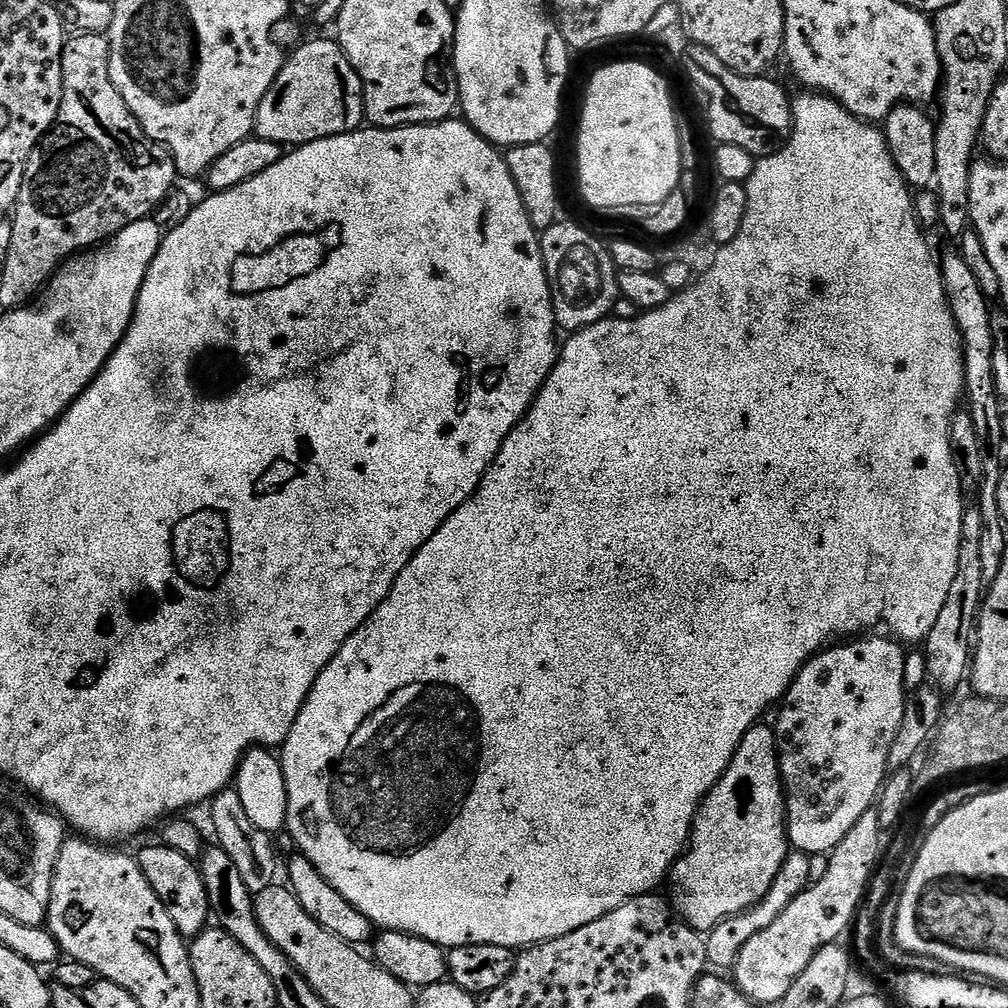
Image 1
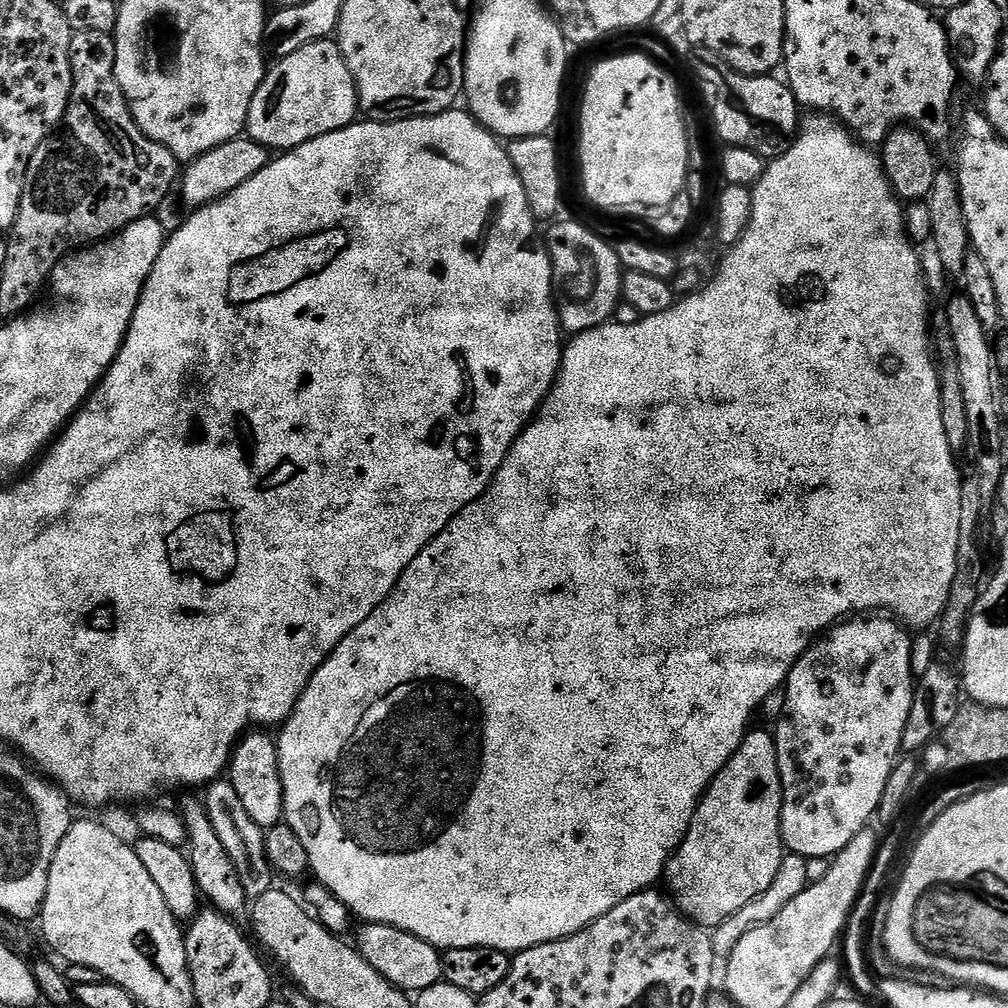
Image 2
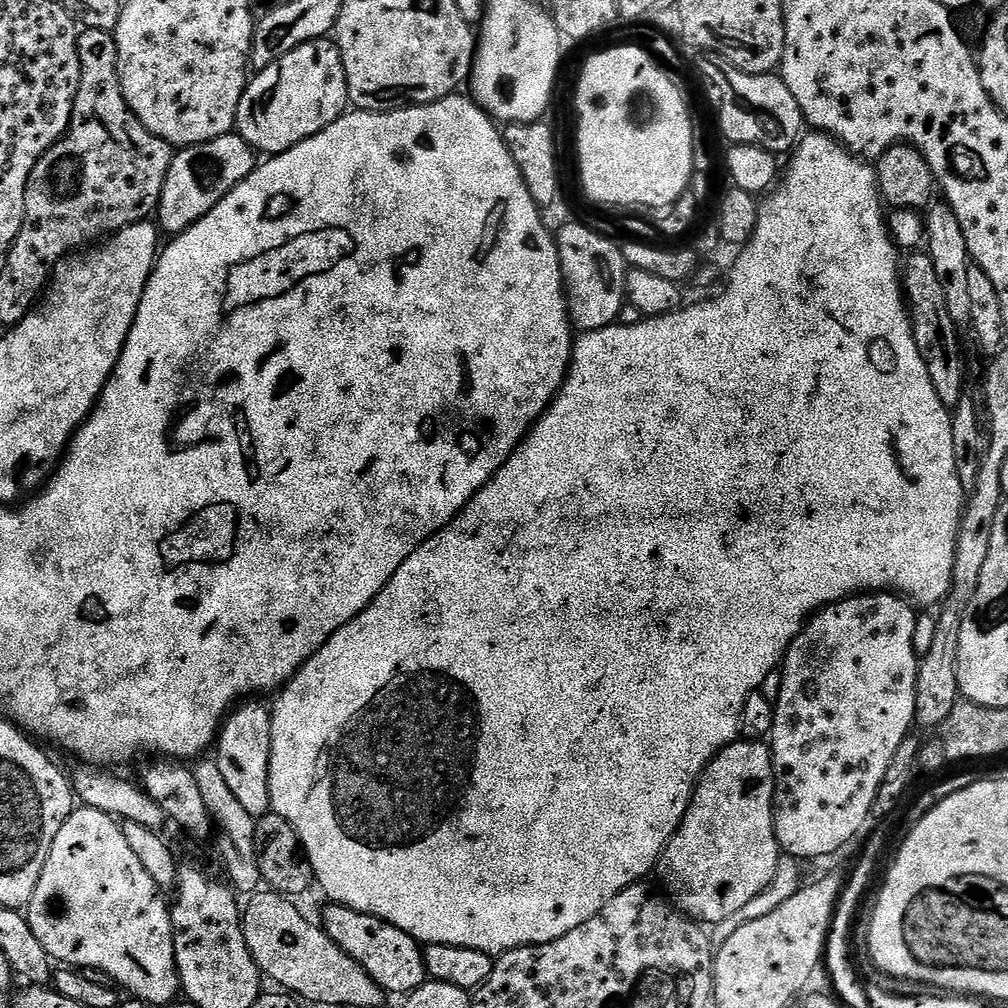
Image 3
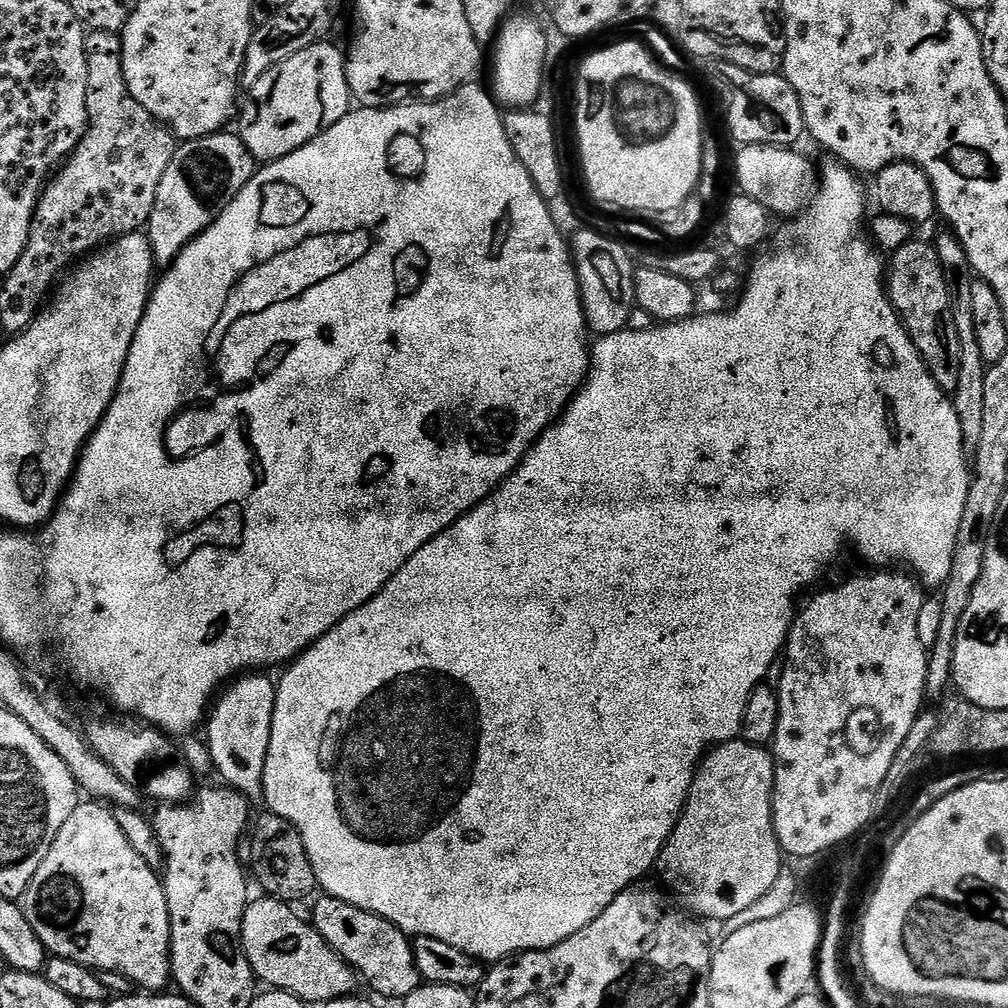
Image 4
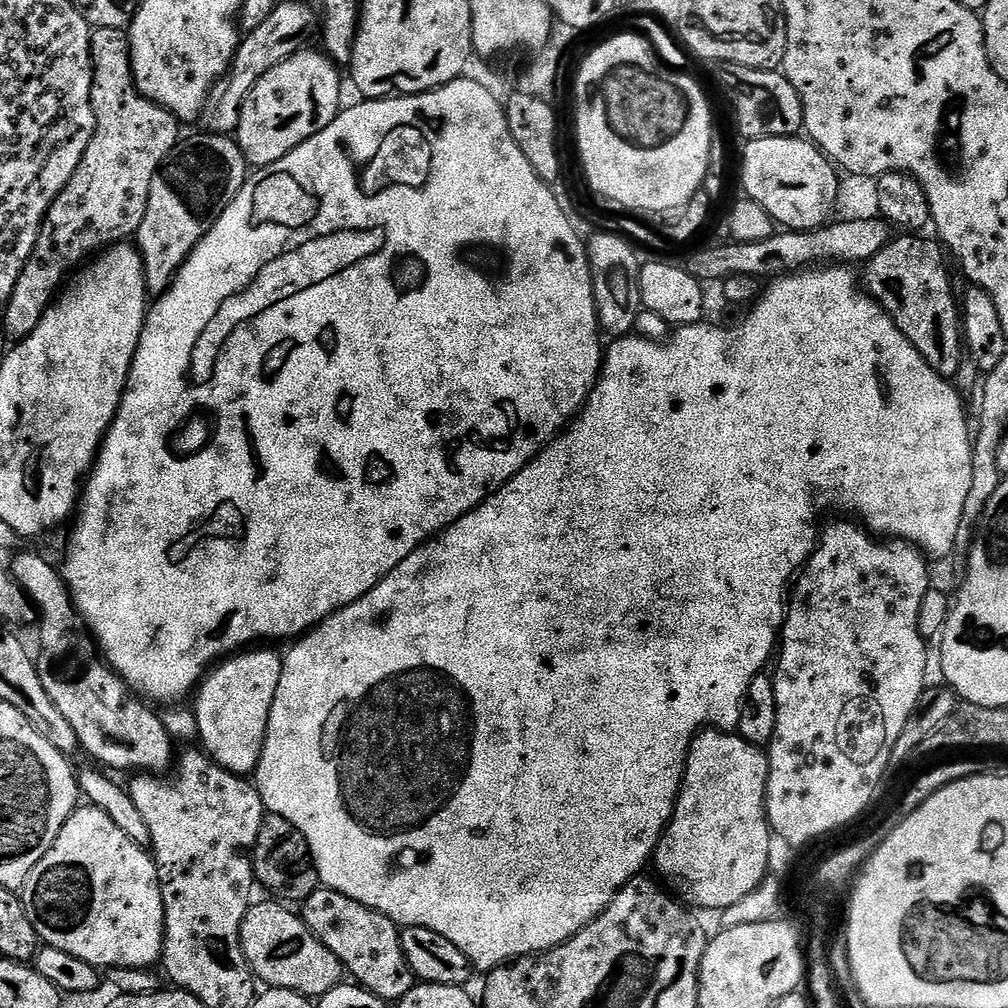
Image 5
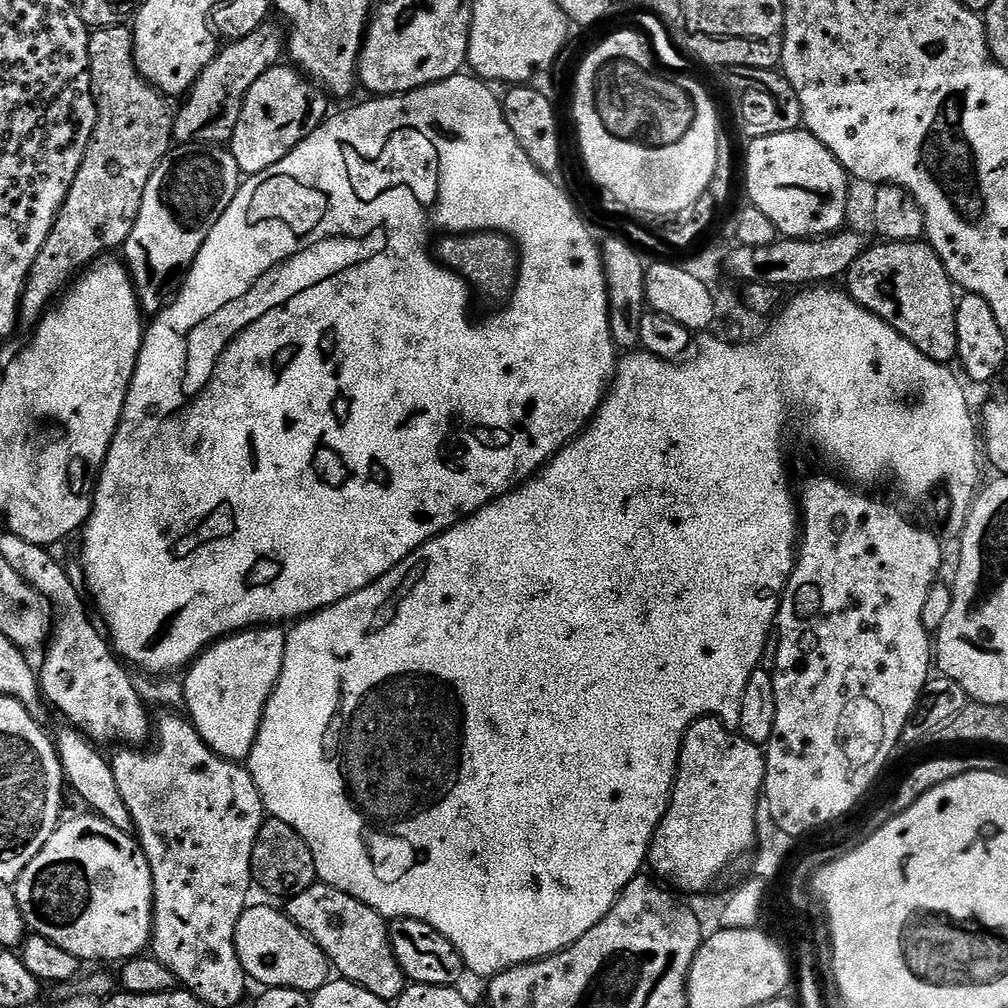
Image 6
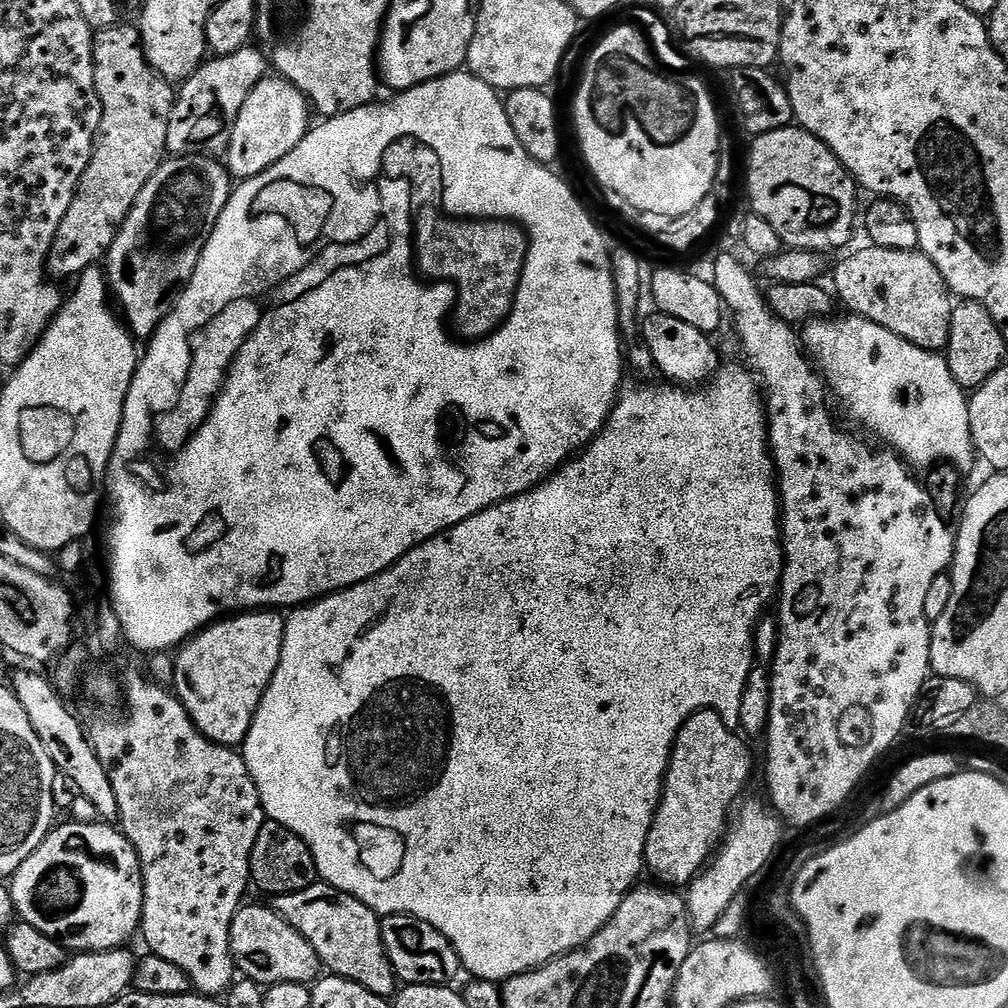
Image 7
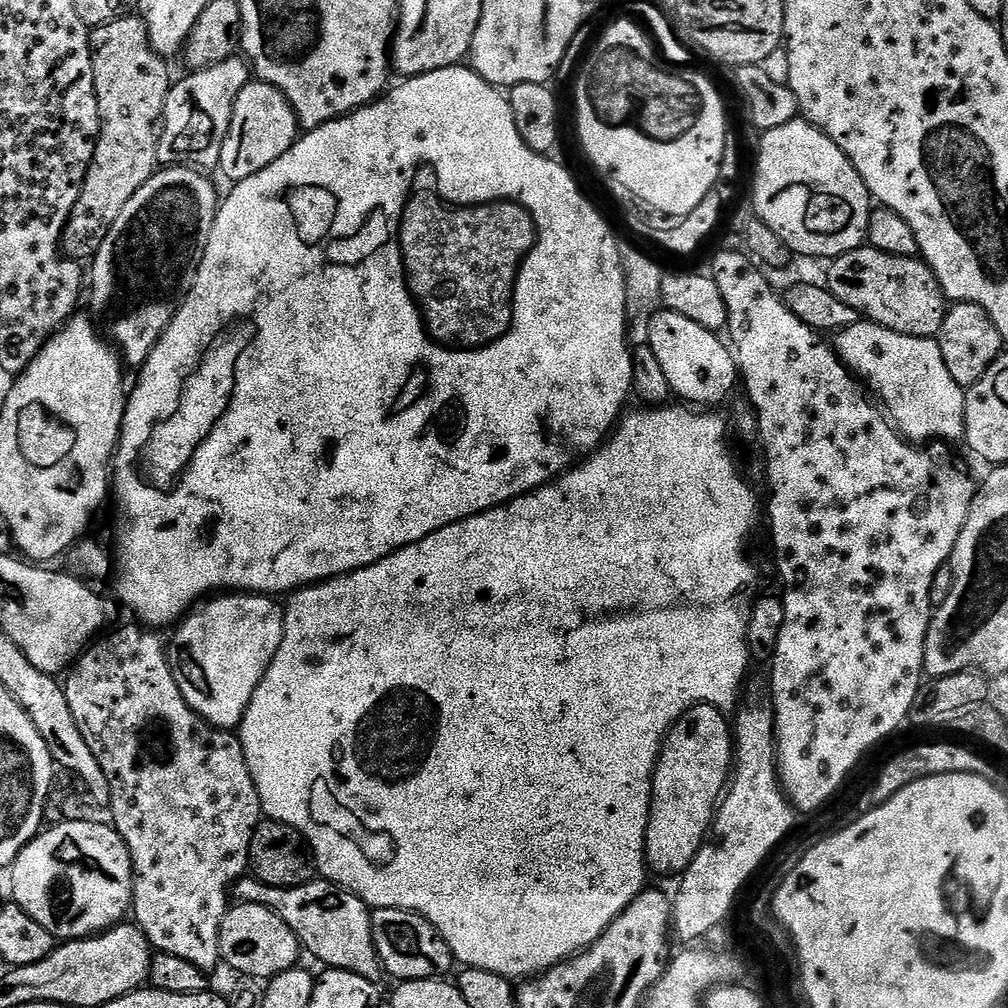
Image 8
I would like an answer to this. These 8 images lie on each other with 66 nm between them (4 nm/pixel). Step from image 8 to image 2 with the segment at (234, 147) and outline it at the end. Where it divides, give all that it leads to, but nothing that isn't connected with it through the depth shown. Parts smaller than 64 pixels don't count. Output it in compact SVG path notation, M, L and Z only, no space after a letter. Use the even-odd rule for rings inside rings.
M335 39L310 42L302 46L302 50L294 50L294 54L279 57L275 63L273 68L271 65L265 71L264 80L250 102L246 125L247 139L257 140L263 148L269 150L275 150L275 148L280 148L276 150L291 150L314 138L322 138L326 134L342 130L357 119L356 83Z

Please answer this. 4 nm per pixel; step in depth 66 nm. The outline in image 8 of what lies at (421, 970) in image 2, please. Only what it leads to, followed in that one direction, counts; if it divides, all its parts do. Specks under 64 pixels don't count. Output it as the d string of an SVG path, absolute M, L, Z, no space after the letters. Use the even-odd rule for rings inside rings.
M248 874L236 881L230 893L236 904L257 904L266 906L296 935L303 951L324 963L325 969L337 968L350 974L358 974L373 982L385 979L384 964L380 961L374 946L372 933L372 912L352 892L340 888L323 878L317 878L302 886L279 888L263 884Z

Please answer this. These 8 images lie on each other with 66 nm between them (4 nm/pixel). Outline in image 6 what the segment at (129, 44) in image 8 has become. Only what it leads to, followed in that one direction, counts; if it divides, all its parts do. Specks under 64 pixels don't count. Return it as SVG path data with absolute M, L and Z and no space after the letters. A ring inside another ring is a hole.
M126 26L115 28L98 28L89 35L90 74L92 75L92 93L96 103L96 125L90 146L86 150L86 158L82 158L82 166L74 178L74 186L70 186L70 194L66 194L66 202L56 215L54 226L46 238L42 250L38 250L38 258L34 258L34 266L30 266L30 274L26 278L24 293L20 299L21 329L35 329L41 316L48 311L50 305L65 291L66 285L81 270L89 267L92 261L113 250L123 249L130 230L138 218L138 210L142 206L142 194L146 194L146 182L150 182L150 174L166 158L174 147L174 129L176 117L171 108L169 97L159 92L140 73L134 58L134 38L132 28Z

